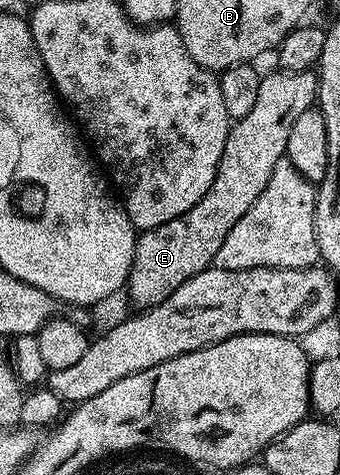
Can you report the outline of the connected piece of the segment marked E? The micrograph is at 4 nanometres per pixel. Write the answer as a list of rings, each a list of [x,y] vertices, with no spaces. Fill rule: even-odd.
[[[274,72],[275,74],[264,73],[259,80],[257,88],[257,101],[253,104],[253,109],[245,117],[238,119],[232,125],[229,136],[225,140],[225,152],[217,164],[217,176],[213,176],[213,184],[189,212],[177,216],[177,220],[169,220],[169,224],[161,224],[152,230],[142,231],[135,240],[135,255],[133,256],[133,268],[127,277],[125,294],[131,297],[131,302],[140,311],[147,310],[151,306],[161,304],[185,280],[197,276],[197,272],[206,270],[218,259],[221,252],[221,244],[225,244],[225,236],[233,232],[233,224],[249,212],[249,208],[265,192],[265,184],[273,176],[273,168],[278,162],[284,161],[287,145],[289,144],[289,128],[293,128],[293,123],[301,112],[312,109],[315,102],[315,85],[317,78],[314,73],[304,72],[301,74],[288,74],[286,72]]]

